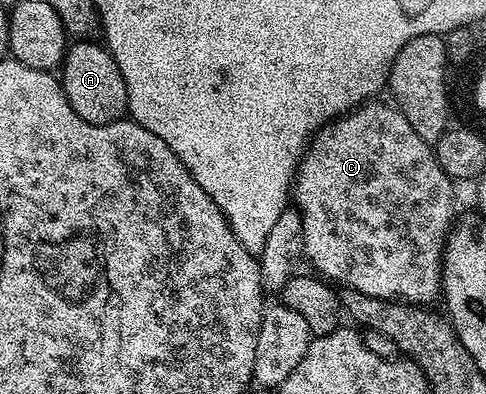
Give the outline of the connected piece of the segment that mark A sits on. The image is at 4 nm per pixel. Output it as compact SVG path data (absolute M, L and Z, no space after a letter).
M83 38L68 47L61 65L63 93L73 106L73 110L85 122L105 126L115 124L128 115L125 78L113 58L113 54L102 43L94 44L94 39Z

